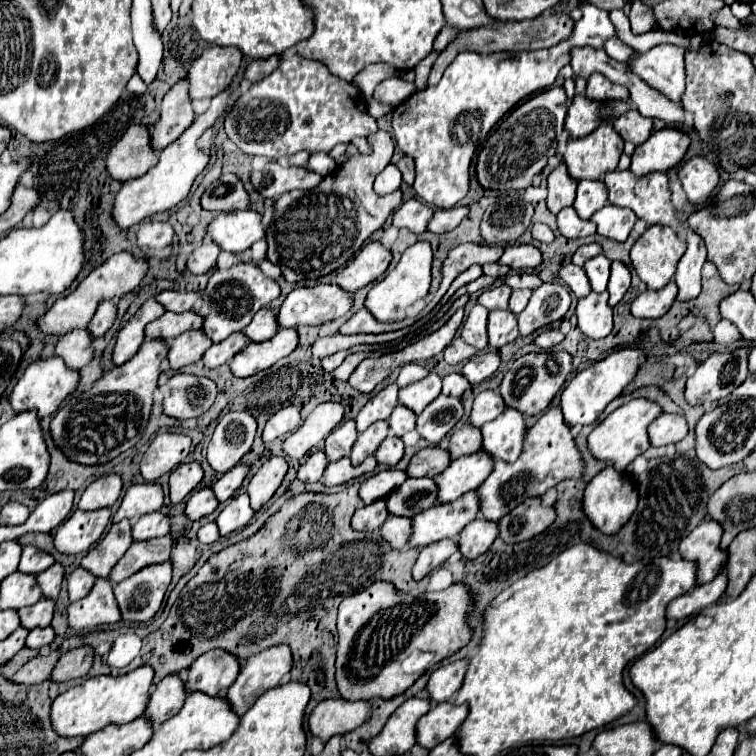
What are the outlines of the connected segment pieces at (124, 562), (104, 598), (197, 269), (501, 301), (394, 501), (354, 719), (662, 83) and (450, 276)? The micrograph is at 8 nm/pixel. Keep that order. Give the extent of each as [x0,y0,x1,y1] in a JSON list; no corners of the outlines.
[[107,535,171,585],[67,579,121,631],[187,243,219,275],[477,285,511,311],[385,479,435,517],[309,699,369,743],[627,43,685,103],[417,243,503,319]]

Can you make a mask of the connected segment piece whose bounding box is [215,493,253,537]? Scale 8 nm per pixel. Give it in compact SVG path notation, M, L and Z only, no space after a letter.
M245 493L237 495L223 507L219 517L215 519L219 527L219 535L225 537L237 529L243 529L251 521L251 517L253 517L253 509L249 507L249 497Z

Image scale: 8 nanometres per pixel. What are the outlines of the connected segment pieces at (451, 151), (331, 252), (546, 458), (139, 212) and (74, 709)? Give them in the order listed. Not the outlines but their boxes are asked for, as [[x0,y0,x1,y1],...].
[[393,1,615,209],[265,129,401,283],[477,407,583,521],[111,89,229,229],[51,667,153,737]]

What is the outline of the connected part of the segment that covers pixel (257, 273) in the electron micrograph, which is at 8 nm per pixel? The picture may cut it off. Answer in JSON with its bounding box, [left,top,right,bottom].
[193,263,279,343]

